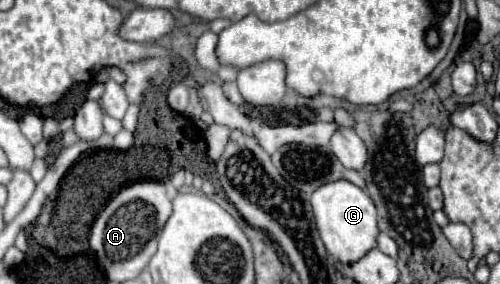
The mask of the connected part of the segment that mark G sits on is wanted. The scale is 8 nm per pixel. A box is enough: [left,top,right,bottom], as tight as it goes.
[311,180,379,264]

